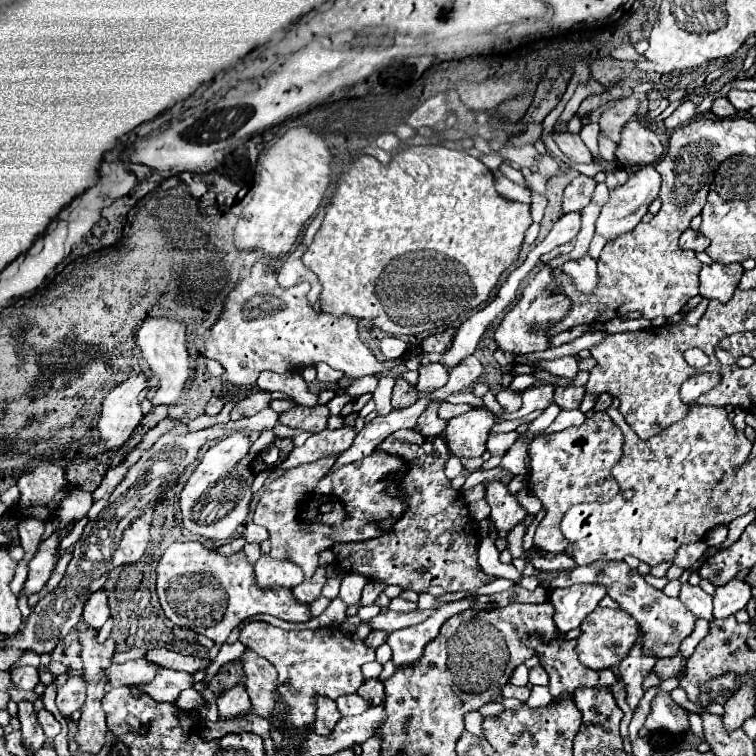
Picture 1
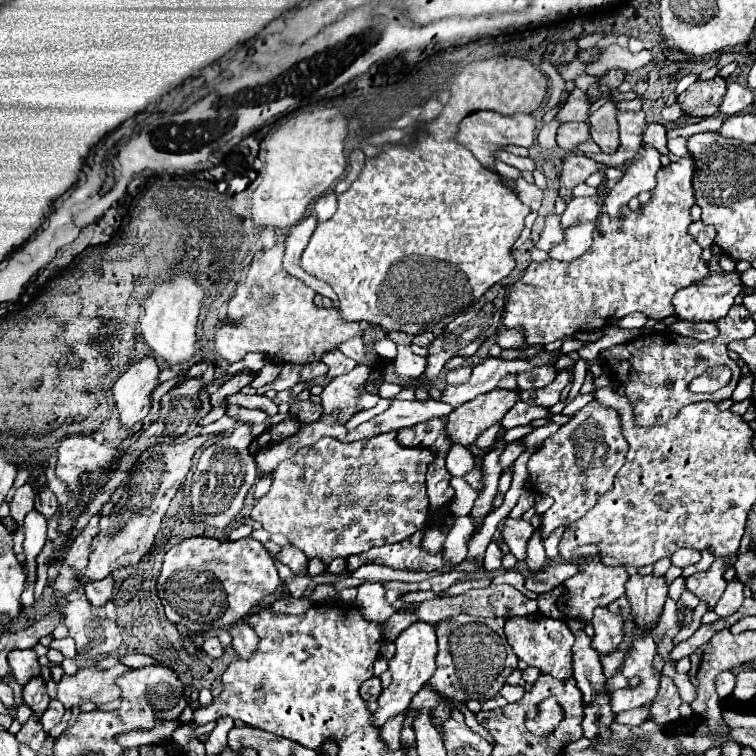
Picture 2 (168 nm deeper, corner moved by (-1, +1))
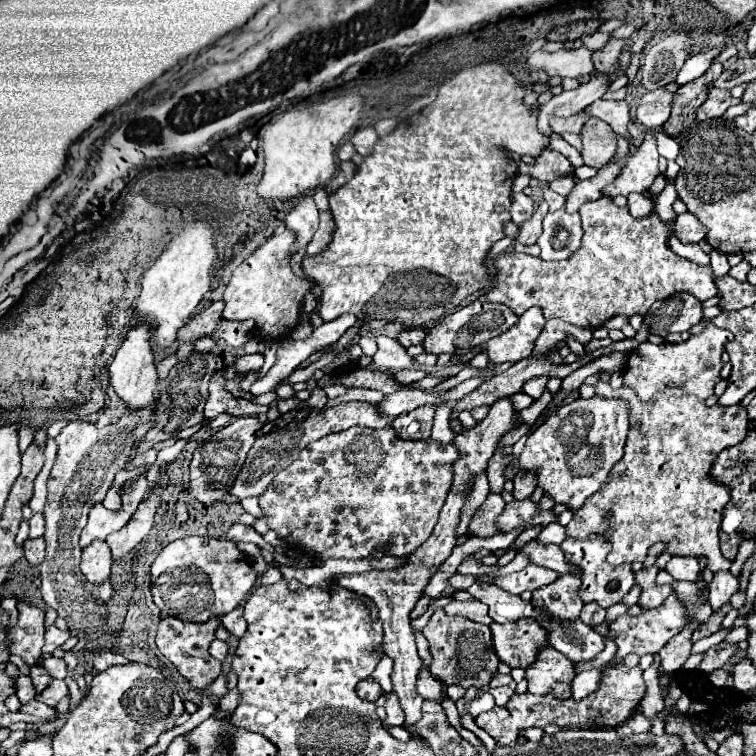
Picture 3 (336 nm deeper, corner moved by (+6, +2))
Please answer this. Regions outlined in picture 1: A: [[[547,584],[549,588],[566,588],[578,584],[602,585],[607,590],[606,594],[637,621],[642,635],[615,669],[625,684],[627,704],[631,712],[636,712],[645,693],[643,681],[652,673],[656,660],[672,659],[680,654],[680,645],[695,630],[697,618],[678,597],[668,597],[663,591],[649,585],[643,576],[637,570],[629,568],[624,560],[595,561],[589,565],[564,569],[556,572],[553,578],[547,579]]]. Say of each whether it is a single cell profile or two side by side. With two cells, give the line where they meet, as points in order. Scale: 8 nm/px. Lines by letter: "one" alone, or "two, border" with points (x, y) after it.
A: two, border (640, 638), (642, 651), (656, 659)

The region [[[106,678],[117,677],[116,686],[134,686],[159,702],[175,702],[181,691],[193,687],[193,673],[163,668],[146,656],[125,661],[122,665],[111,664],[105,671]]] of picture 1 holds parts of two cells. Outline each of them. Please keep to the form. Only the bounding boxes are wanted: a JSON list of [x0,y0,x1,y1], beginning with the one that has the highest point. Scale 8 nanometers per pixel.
[[105,656,164,689],[137,668,193,702]]

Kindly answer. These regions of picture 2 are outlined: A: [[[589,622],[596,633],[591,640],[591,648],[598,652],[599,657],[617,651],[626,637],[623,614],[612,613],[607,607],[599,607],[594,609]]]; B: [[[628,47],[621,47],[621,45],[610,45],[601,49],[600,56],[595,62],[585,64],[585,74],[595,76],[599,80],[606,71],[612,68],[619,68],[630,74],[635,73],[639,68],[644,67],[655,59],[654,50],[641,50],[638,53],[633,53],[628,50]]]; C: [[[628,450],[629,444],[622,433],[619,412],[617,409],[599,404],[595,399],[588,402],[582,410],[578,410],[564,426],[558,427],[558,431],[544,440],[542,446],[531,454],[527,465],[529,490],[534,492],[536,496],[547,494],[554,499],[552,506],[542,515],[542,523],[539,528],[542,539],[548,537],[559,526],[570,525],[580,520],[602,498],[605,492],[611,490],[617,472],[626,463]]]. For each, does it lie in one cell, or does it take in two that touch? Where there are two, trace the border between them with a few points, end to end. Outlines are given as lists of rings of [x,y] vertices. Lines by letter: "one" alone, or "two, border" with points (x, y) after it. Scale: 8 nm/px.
A: one
B: one
C: one

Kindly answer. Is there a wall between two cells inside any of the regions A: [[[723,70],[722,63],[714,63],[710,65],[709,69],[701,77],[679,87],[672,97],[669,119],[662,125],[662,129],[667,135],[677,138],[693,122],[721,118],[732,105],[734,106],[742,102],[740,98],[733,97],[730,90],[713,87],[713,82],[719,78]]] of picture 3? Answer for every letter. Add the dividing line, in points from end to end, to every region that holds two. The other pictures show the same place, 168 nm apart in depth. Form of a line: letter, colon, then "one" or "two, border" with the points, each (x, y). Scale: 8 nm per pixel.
A: two, border (713, 87), (696, 109), (696, 120)

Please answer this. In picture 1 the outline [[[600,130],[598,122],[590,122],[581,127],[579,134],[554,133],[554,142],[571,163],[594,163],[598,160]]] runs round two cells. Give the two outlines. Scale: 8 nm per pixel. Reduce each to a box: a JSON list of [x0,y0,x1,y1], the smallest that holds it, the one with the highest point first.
[[579,122,601,160],[554,132,594,163]]

